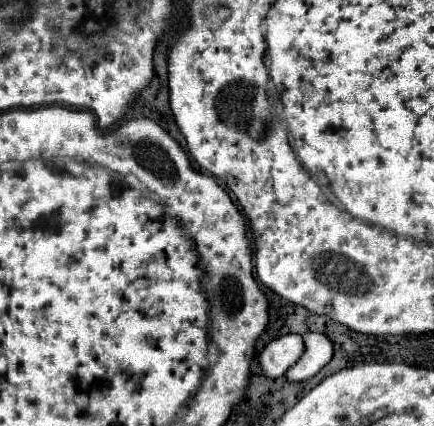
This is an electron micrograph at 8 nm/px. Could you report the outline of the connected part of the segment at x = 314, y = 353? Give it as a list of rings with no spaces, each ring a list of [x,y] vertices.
[[[303,333],[303,357],[285,373],[287,381],[307,381],[325,367],[333,357],[333,345],[323,333]]]

